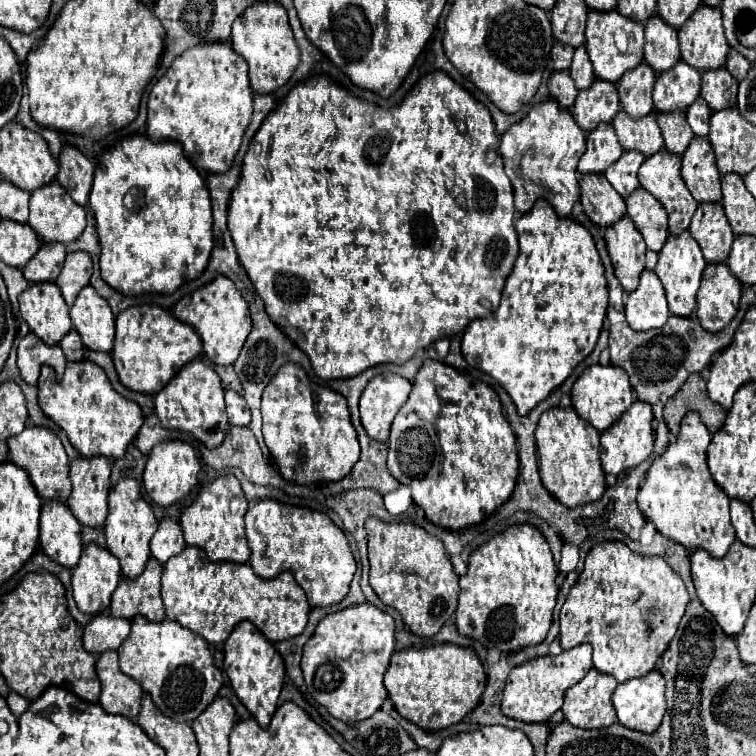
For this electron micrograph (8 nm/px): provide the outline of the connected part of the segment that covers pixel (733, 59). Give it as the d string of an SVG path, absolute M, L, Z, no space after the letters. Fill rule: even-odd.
M731 48L731 50L729 50L729 58L727 58L725 68L731 72L731 76L733 76L735 80L739 80L739 82L741 82L741 80L747 76L747 72L749 72L751 62L749 62L747 58L739 56L739 52L735 52L735 50Z

